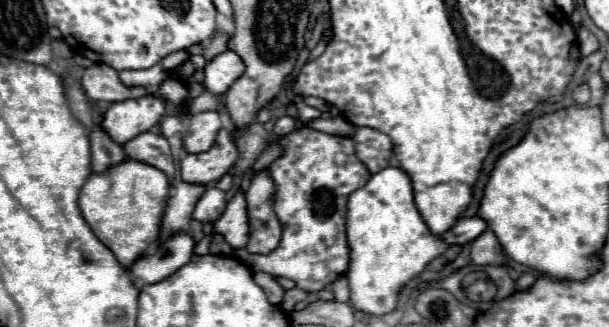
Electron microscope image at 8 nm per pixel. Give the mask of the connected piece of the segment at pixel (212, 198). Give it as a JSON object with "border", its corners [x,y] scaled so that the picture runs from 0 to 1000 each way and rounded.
{"border":[[[342,572],[319,639],[319,670],[328,682],[355,682],[371,639],[371,602],[358,572]]]}

